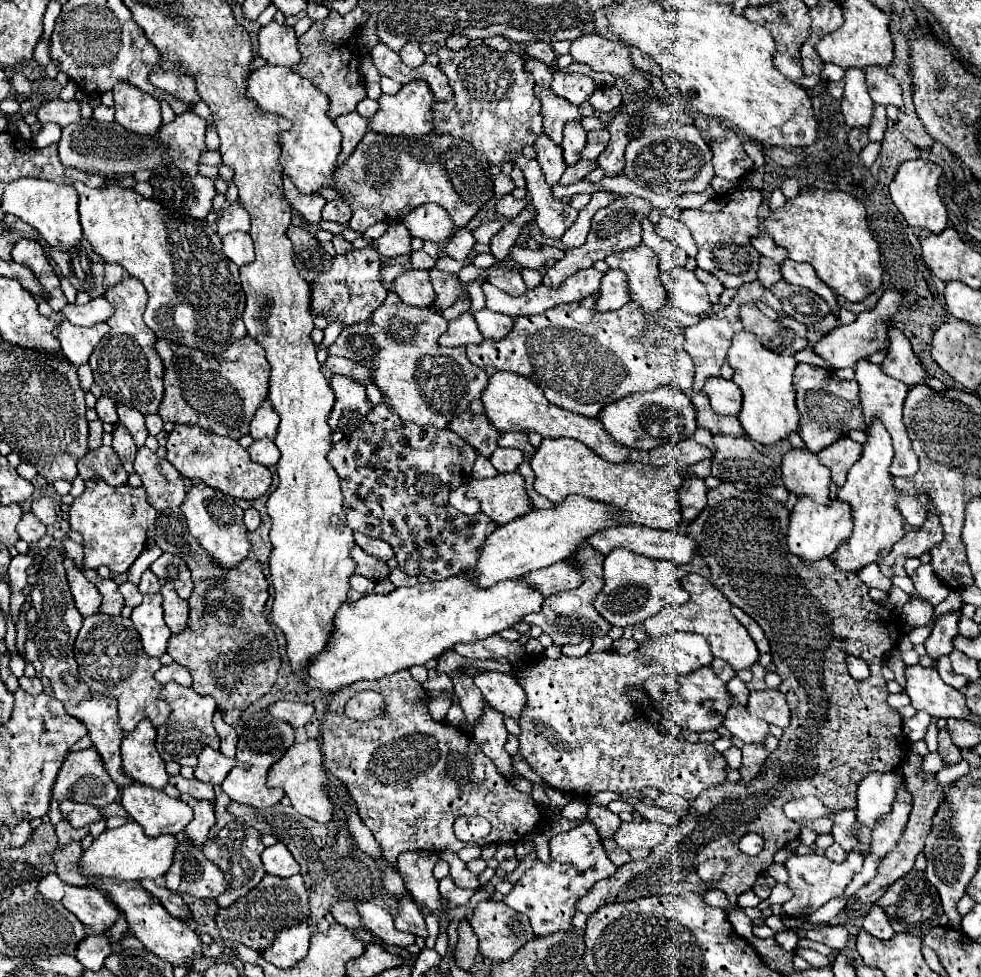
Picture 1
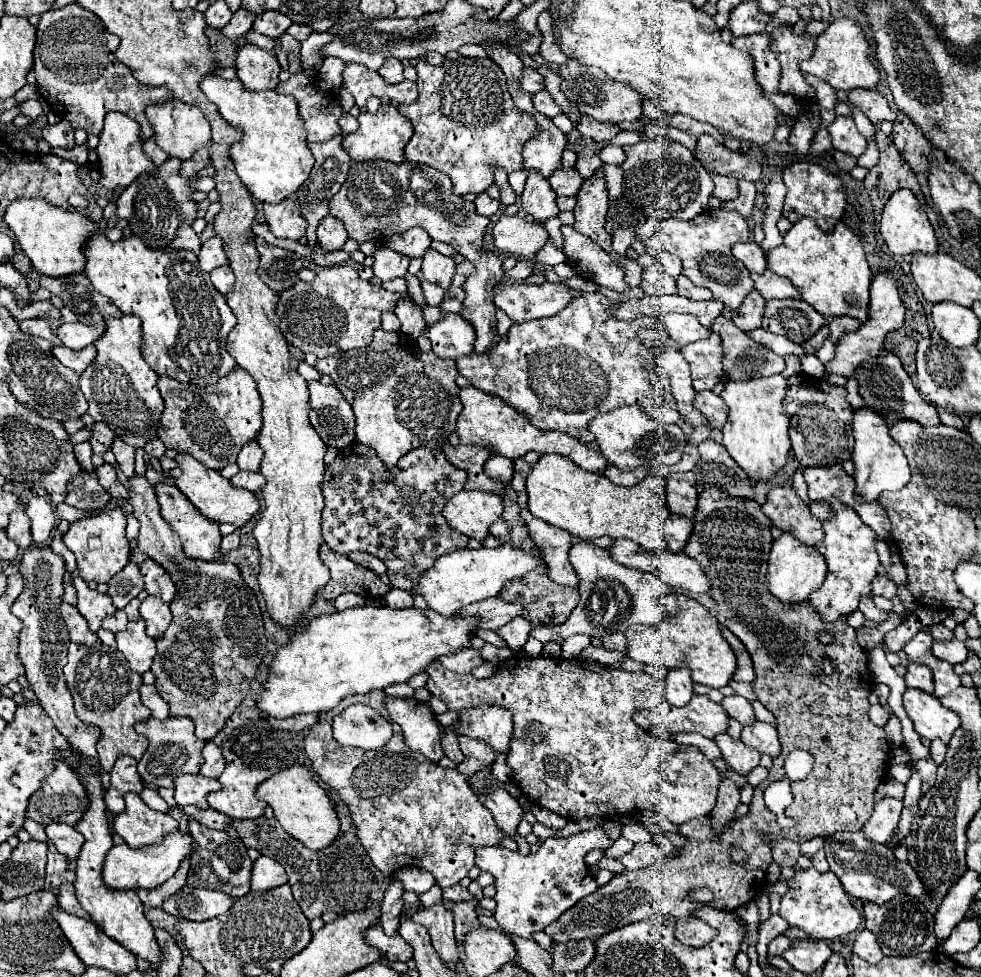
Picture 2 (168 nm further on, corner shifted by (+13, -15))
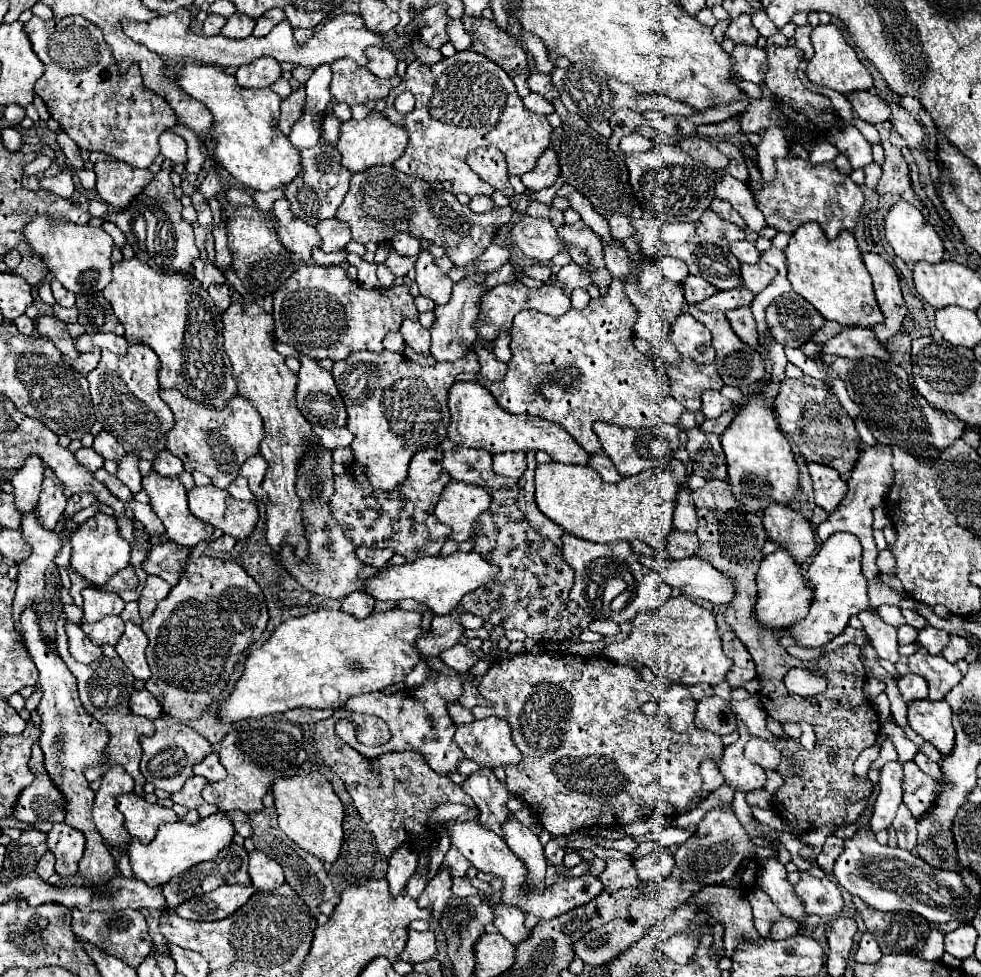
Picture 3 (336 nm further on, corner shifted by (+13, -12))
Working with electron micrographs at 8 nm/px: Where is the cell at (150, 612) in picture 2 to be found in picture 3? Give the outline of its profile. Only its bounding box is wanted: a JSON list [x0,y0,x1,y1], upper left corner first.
[138,576,170,620]

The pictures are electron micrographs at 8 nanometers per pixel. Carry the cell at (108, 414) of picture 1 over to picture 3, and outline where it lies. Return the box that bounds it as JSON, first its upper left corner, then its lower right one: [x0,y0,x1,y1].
[92,430,124,462]

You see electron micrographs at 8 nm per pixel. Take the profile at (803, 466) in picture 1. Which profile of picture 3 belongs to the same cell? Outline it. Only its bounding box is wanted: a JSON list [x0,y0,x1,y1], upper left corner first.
[762,506,816,564]

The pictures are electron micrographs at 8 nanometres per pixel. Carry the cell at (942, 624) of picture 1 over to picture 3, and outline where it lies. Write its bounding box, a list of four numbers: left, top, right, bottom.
[898,674,928,704]

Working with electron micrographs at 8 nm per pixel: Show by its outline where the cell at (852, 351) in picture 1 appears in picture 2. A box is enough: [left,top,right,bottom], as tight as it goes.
[826,275,904,377]

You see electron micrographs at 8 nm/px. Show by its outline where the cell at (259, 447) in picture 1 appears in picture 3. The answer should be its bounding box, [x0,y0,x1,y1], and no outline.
[226,476,254,500]

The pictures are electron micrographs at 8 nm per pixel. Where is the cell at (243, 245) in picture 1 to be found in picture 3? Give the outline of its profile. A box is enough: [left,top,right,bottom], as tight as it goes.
[208,284,232,312]

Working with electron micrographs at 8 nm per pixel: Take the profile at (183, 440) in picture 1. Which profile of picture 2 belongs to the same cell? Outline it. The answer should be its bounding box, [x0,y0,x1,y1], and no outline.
[174,453,260,527]

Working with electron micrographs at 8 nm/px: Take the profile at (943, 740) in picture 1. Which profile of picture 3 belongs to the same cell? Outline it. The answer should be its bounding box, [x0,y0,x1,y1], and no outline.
[902,762,938,820]

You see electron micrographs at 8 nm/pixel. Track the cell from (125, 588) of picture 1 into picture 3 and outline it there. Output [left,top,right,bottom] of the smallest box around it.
[82,616,124,646]

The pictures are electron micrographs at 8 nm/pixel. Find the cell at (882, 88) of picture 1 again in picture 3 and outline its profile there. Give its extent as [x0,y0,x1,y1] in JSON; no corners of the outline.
[848,92,890,124]

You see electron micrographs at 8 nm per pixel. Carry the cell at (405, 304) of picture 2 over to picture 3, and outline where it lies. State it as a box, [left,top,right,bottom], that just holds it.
[400,320,430,356]

